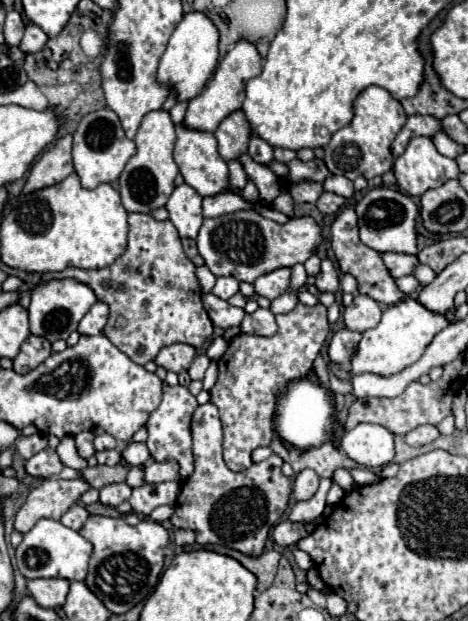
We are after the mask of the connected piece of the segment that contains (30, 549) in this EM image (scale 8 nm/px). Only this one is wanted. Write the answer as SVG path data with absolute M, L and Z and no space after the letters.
M40 519L28 533L24 533L22 543L16 547L16 563L26 579L62 577L68 581L84 581L90 553L92 543L88 543L78 531L64 527L60 521Z

